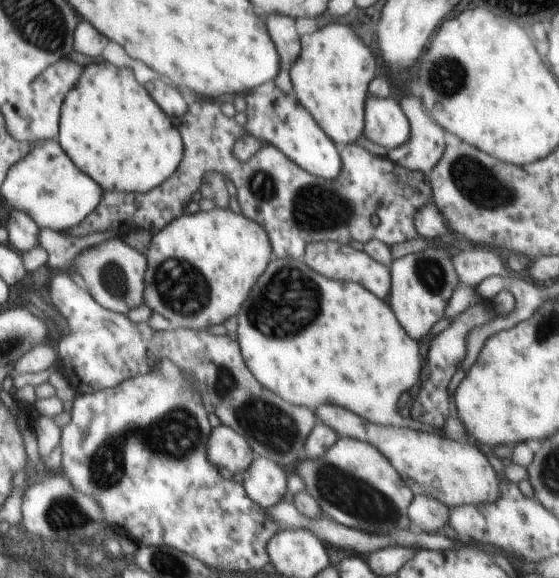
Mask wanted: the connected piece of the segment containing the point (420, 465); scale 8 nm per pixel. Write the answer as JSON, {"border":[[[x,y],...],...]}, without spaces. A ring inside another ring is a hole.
{"border":[[[331,404],[320,405],[314,413],[339,437],[352,437],[376,446],[415,495],[430,495],[448,508],[464,504],[486,505],[499,499],[501,481],[486,455],[476,445],[405,427],[374,425],[345,408]]]}

